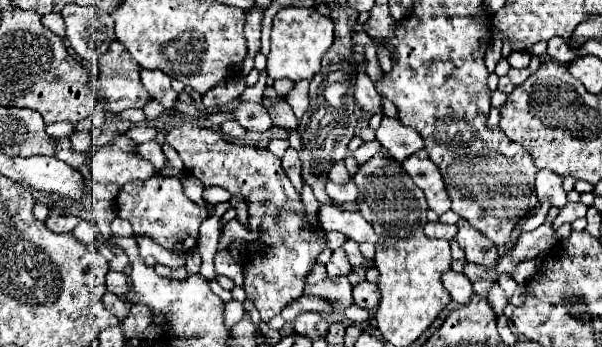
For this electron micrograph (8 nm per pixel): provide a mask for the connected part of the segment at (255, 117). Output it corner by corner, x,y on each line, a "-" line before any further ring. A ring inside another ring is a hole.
238,99
238,105
234,109
222,109
222,113
234,115
234,119
248,131
266,131
272,127
272,119
260,103

